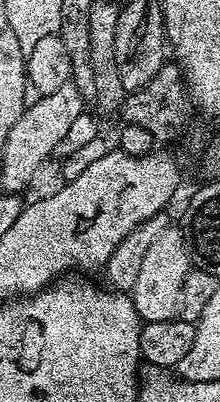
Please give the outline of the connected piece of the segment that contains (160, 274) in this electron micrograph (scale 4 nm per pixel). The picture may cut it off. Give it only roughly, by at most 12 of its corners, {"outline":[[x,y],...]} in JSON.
{"outline":[[169,226],[128,292],[143,322],[178,317],[190,274],[185,230]]}

